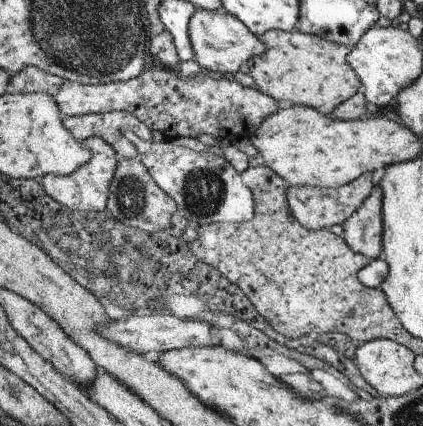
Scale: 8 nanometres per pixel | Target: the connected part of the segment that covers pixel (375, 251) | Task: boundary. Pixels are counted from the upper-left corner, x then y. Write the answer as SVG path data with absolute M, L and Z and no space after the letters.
M377 184L371 195L342 224L346 244L369 260L382 255L382 199L383 192Z

